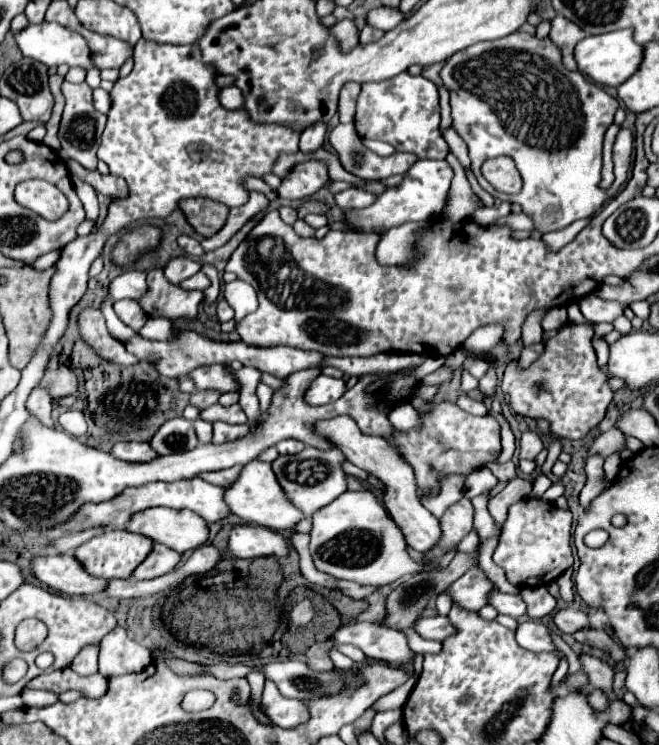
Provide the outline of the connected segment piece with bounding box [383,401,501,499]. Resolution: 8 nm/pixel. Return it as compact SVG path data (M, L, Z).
M449 401L427 403L425 409L417 409L421 425L411 431L397 431L383 437L399 449L401 457L413 467L417 497L437 495L441 481L449 475L469 475L487 463L497 463L501 453L499 443L499 423L491 415L473 417Z

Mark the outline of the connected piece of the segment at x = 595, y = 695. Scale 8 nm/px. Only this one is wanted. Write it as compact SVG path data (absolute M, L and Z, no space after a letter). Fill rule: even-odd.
M591 689L591 691L587 693L587 701L589 701L589 705L591 705L595 711L599 711L599 713L603 713L603 711L609 709L609 697L605 695L603 689Z

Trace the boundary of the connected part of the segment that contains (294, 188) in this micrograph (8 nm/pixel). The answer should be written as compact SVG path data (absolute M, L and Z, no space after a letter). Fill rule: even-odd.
M305 161L297 163L287 177L281 179L281 185L277 189L279 197L289 201L301 201L305 197L311 197L315 191L319 191L327 181L327 163L325 161Z

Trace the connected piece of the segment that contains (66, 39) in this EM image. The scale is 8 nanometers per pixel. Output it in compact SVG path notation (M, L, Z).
M43 21L43 23L37 23L37 25L29 25L25 27L23 31L15 33L15 43L19 45L23 57L31 57L35 61L41 61L43 65L47 67L53 67L53 65L69 65L69 67L85 67L87 69L87 85L89 87L99 87L101 83L101 77L99 77L99 69L95 69L89 61L89 49L87 49L87 43L83 41L83 37L79 37L79 33L59 25L59 23L49 23L49 21Z

